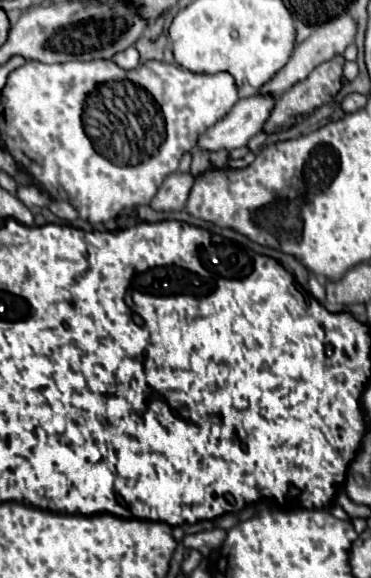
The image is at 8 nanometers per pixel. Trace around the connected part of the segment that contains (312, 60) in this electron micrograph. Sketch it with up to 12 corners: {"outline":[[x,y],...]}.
{"outline":[[352,16],[322,24],[294,48],[262,94],[282,96],[354,42]]}

